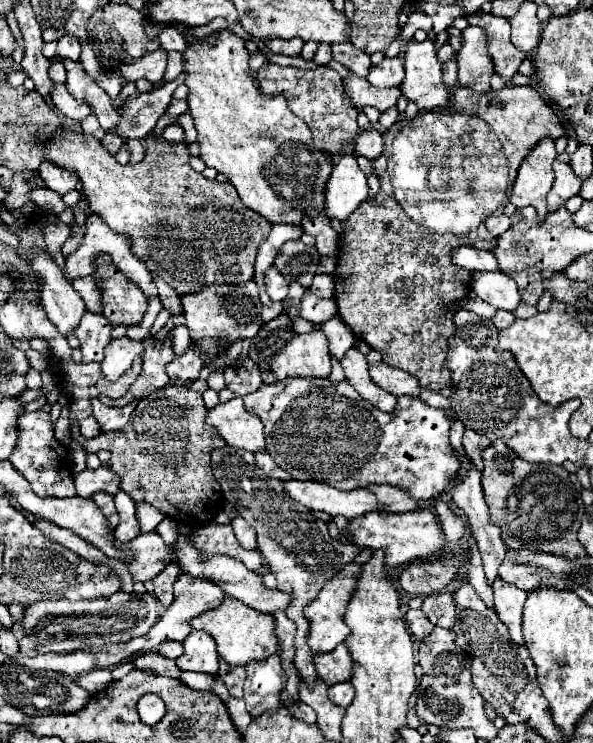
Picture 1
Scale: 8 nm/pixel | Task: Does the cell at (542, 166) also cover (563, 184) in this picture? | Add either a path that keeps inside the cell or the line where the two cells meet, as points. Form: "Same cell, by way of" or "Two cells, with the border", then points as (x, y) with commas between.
Two cells, with the border (549, 212), (547, 196), (554, 184), (555, 173), (553, 164), (557, 160)

